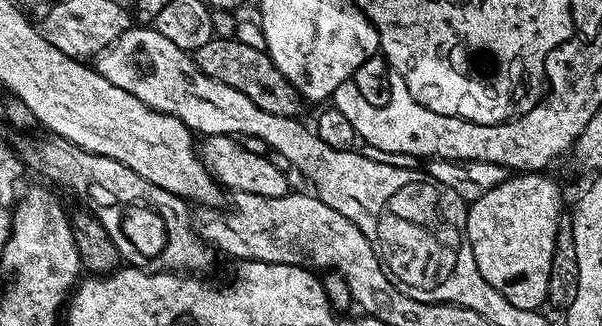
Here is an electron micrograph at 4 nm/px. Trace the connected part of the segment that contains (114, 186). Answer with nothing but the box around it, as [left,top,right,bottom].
[18,134,214,274]

